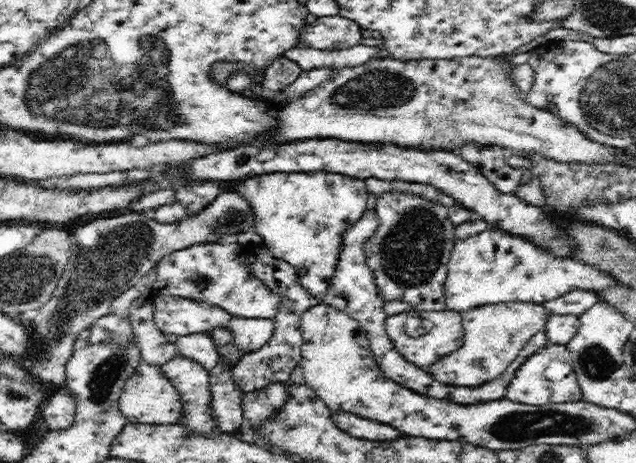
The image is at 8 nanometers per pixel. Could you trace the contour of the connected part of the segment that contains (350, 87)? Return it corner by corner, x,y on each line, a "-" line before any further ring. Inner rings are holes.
505,57
495,58
458,58
456,60
446,61
418,61
410,62
404,65
402,62
395,61
394,59
384,60
384,62
375,62
369,60
366,64
356,66
356,68
342,68
342,70
334,70
330,72
327,80
324,80
316,88
307,91
305,95
295,99
289,103
283,104
279,107
280,118
282,118
282,136
288,140
298,140
298,138
346,138
346,140
354,140
354,142
396,142
402,147
414,147
429,149
445,149
451,150
454,144
460,142
472,142
475,140
480,144
500,145
512,152
528,152
529,149
542,150
544,156
549,156
554,160
560,162
591,162
603,161
609,162
610,158
614,158
614,148
604,147
600,144
586,138
584,134
580,133
574,126
565,123
561,119
556,118
550,112
536,110
532,106
528,106
526,101
523,100
522,93
518,90
513,81
511,80
510,72
505,72
501,68
502,60

